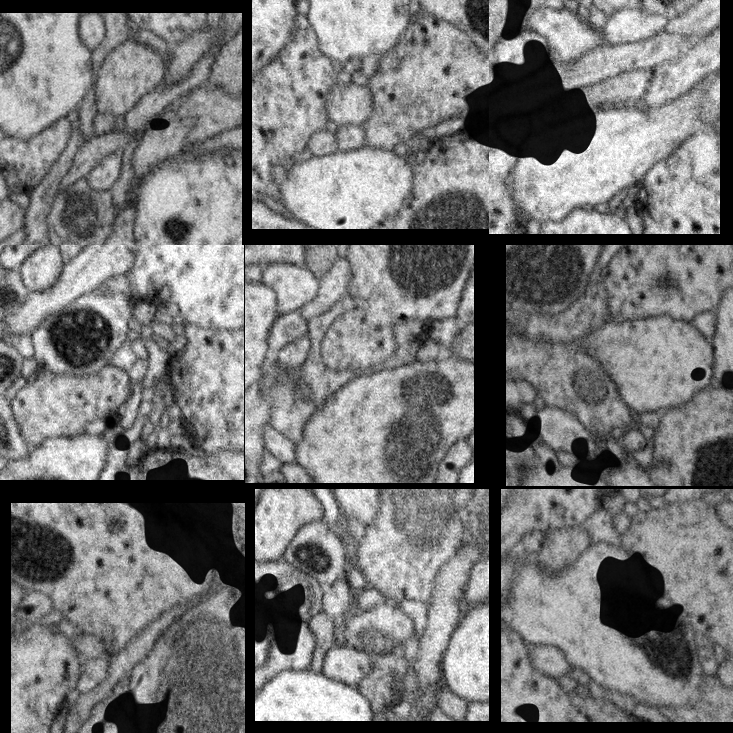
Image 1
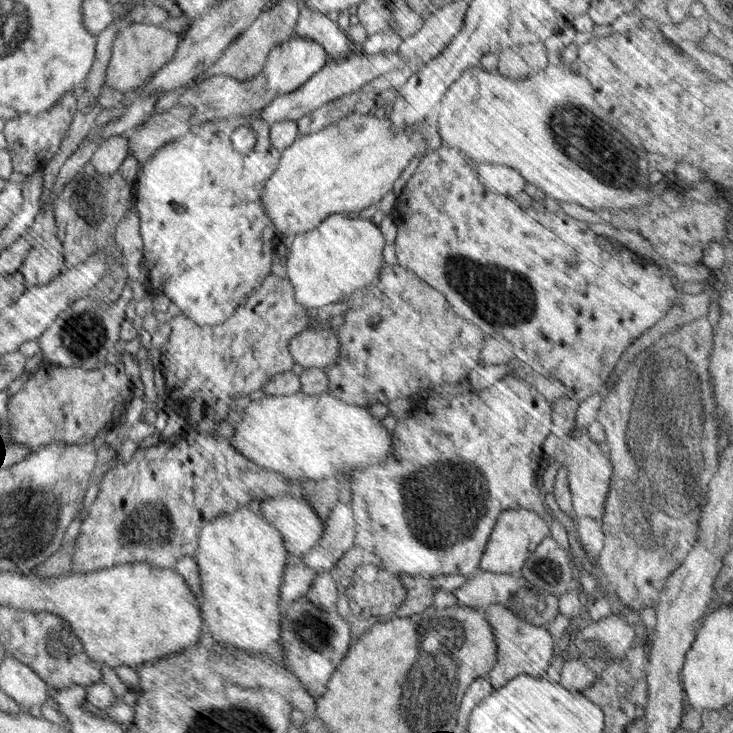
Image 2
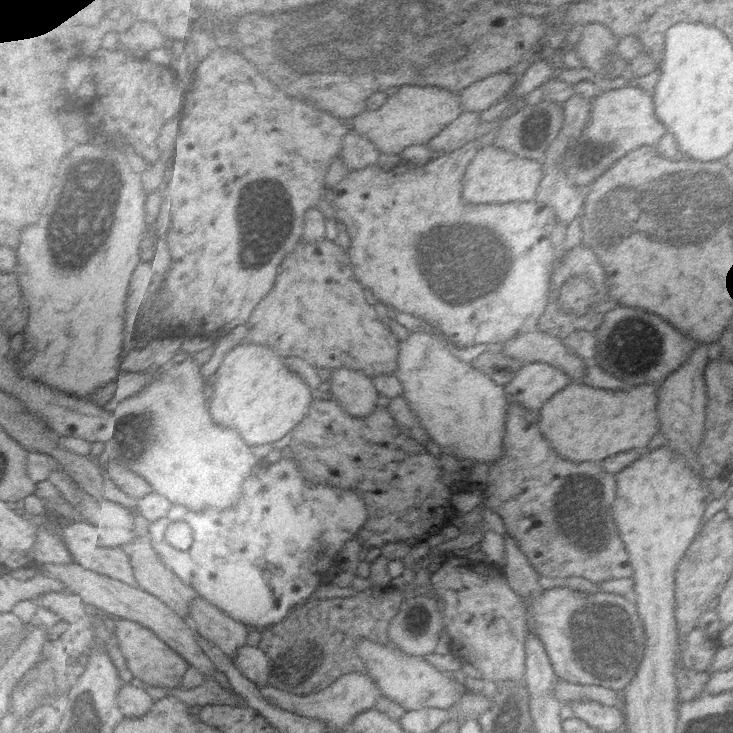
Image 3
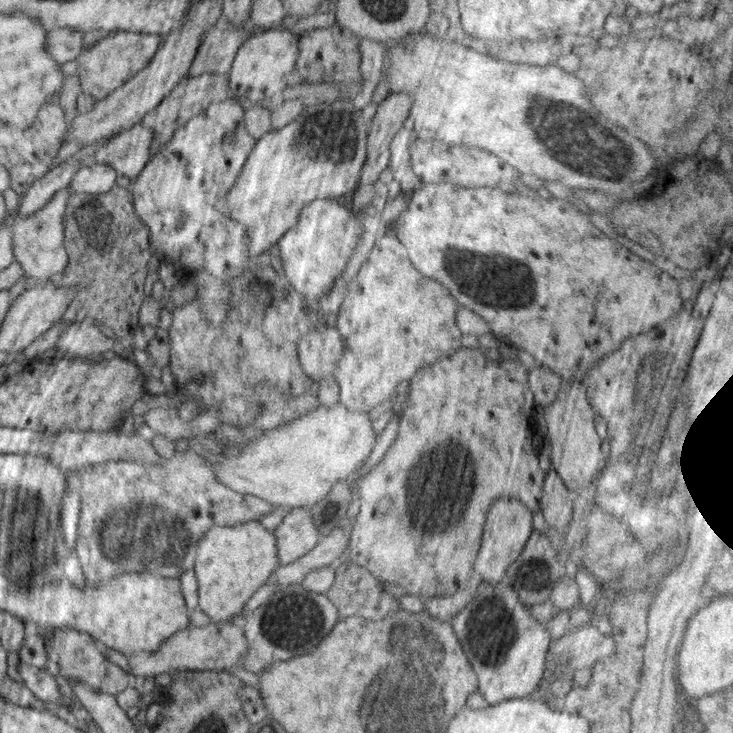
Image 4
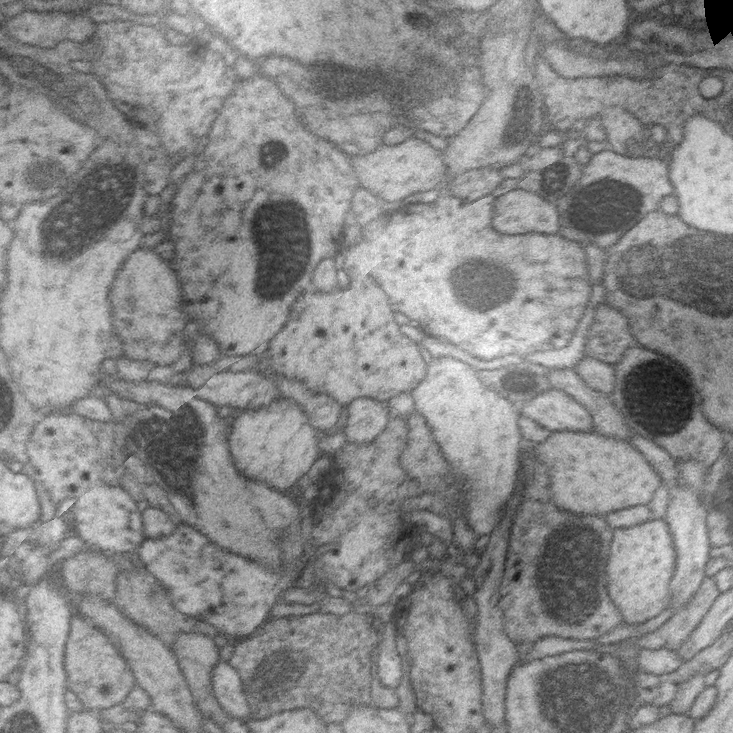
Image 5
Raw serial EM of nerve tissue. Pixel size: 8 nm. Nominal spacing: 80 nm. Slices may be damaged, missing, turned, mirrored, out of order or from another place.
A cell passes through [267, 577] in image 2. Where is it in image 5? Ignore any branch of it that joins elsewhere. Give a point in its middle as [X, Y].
[588, 472]

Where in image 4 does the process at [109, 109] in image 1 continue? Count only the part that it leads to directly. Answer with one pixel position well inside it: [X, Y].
[119, 57]

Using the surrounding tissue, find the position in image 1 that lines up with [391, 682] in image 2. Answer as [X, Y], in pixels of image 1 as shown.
[363, 433]

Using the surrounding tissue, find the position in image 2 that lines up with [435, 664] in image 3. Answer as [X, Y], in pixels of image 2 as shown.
[33, 342]

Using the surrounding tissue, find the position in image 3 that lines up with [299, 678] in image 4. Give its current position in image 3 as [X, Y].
[690, 320]

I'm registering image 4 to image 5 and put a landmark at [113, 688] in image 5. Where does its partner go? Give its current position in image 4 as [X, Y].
[88, 78]

